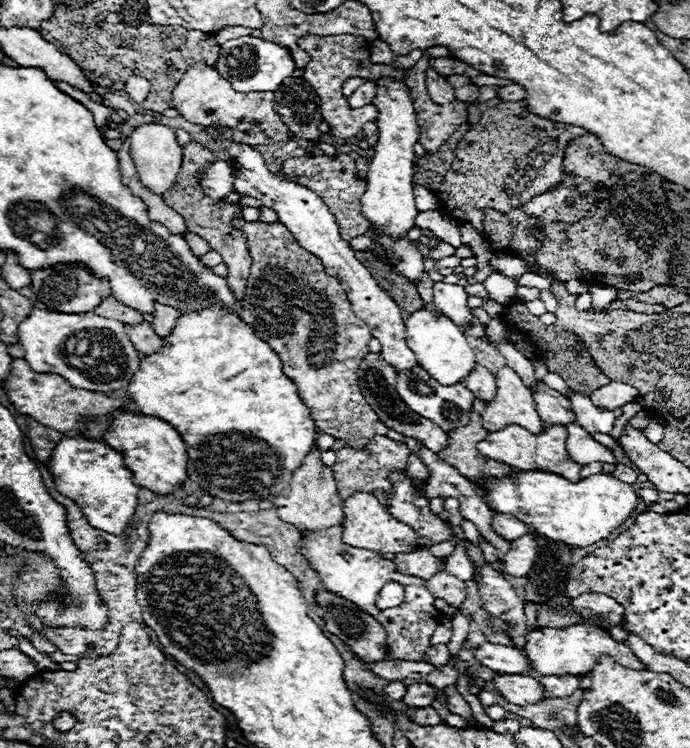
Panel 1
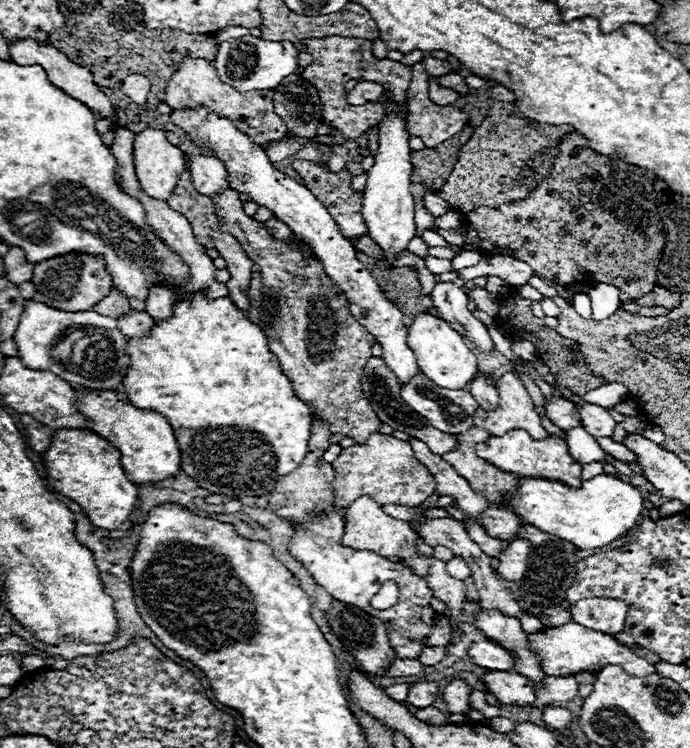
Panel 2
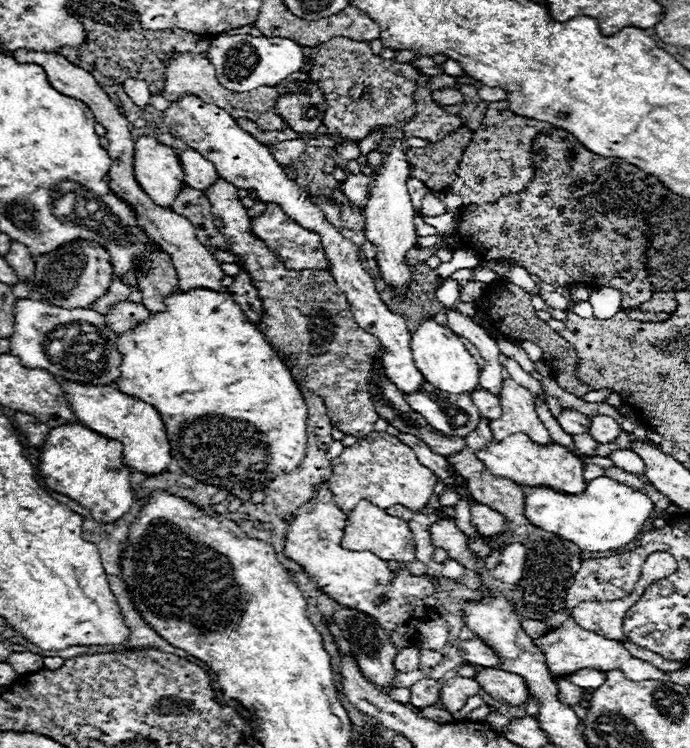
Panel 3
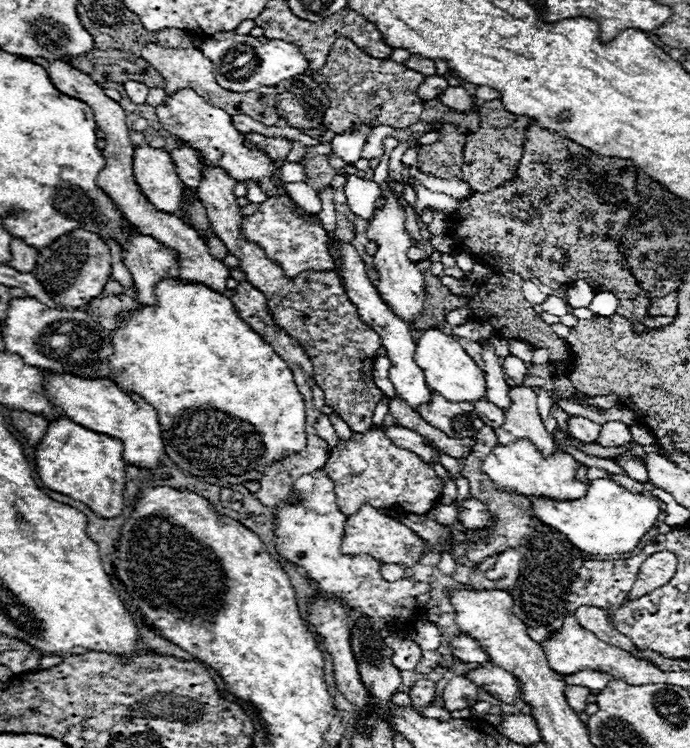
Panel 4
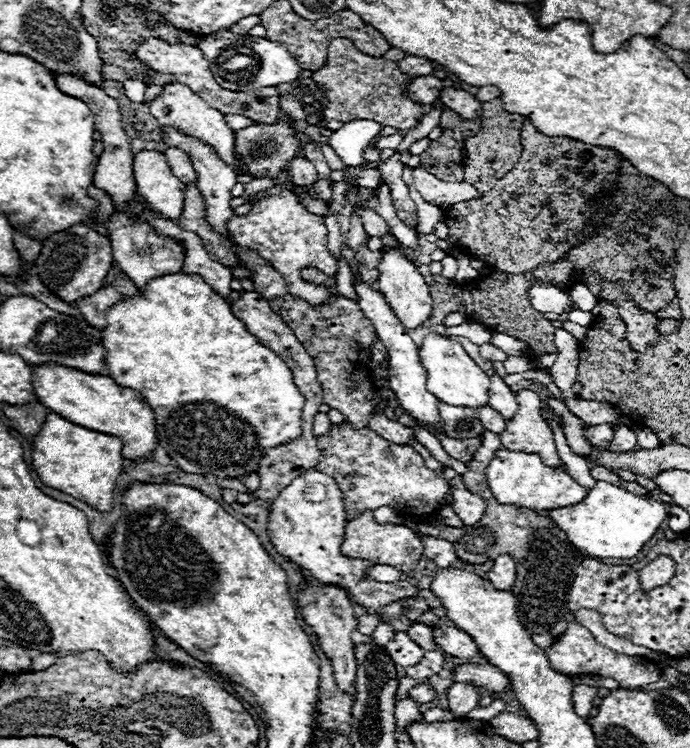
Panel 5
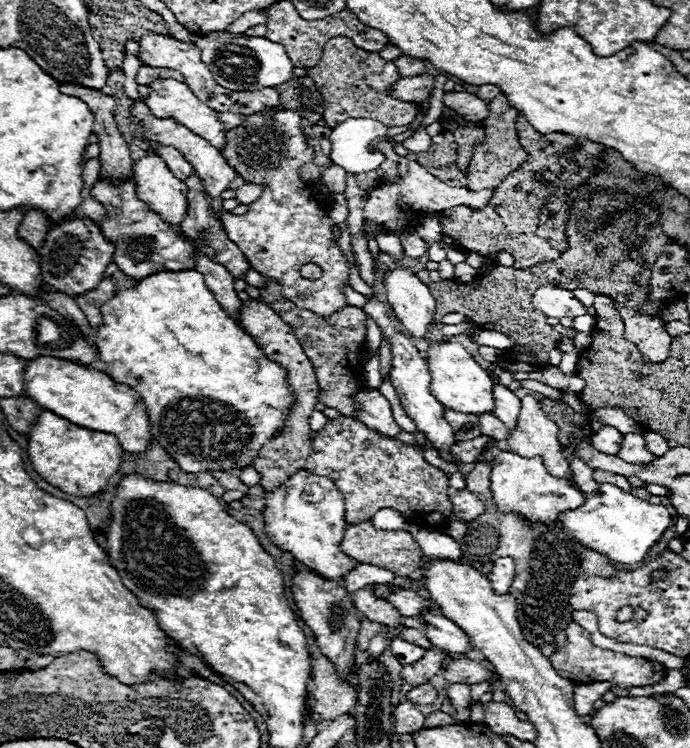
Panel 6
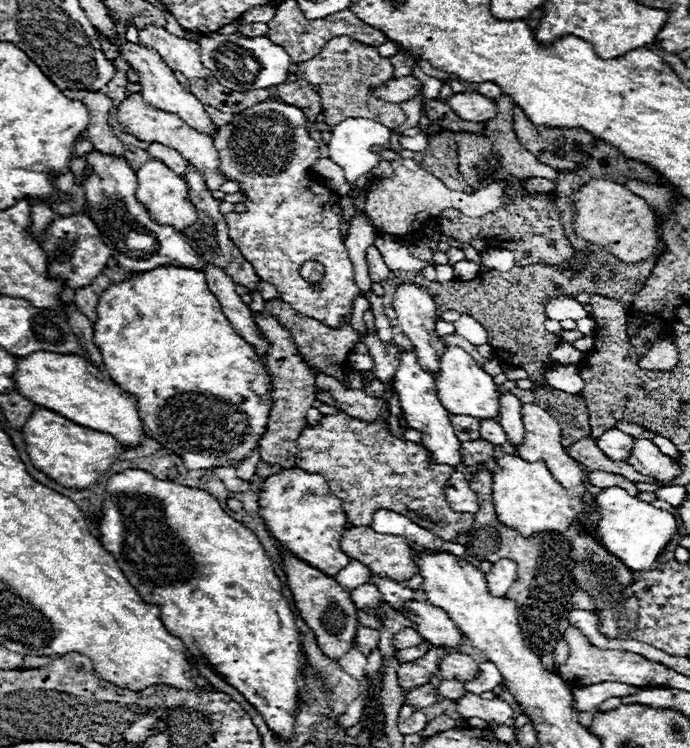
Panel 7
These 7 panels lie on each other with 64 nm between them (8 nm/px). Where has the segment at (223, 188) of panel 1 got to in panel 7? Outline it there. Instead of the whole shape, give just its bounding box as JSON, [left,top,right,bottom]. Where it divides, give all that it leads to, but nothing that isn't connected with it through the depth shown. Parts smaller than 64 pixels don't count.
[146,142,188,176]

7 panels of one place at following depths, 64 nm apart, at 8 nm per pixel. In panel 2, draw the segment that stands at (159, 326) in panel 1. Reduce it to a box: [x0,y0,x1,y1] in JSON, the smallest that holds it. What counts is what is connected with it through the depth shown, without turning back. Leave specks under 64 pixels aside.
[146,286,176,322]

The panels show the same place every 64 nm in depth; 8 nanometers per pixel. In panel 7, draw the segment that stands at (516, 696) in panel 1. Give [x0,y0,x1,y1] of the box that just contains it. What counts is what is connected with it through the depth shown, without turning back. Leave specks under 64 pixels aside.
[440,654,478,682]

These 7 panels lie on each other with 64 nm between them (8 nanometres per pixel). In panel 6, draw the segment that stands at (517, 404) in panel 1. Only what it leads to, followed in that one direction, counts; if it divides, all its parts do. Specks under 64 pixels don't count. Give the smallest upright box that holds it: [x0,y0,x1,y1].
[506,394,572,480]

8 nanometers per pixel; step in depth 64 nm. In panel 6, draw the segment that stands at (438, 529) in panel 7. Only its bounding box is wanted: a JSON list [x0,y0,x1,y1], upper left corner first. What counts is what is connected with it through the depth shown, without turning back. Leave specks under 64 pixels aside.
[306,416,452,528]

